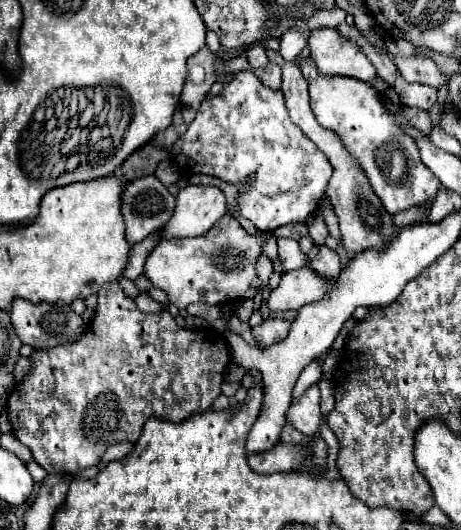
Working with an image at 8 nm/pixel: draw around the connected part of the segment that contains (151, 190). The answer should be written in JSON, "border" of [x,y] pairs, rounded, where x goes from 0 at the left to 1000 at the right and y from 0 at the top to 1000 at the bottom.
{"border":[[[338,330],[282,342],[265,368],[278,455],[299,458],[330,436],[356,428],[373,413],[377,391],[382,372],[347,345],[347,338],[338,338]]]}

